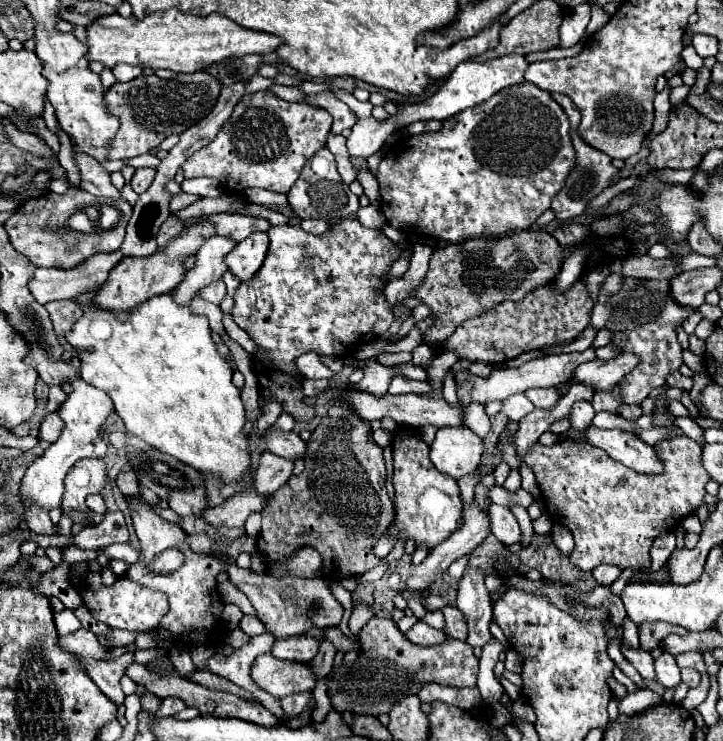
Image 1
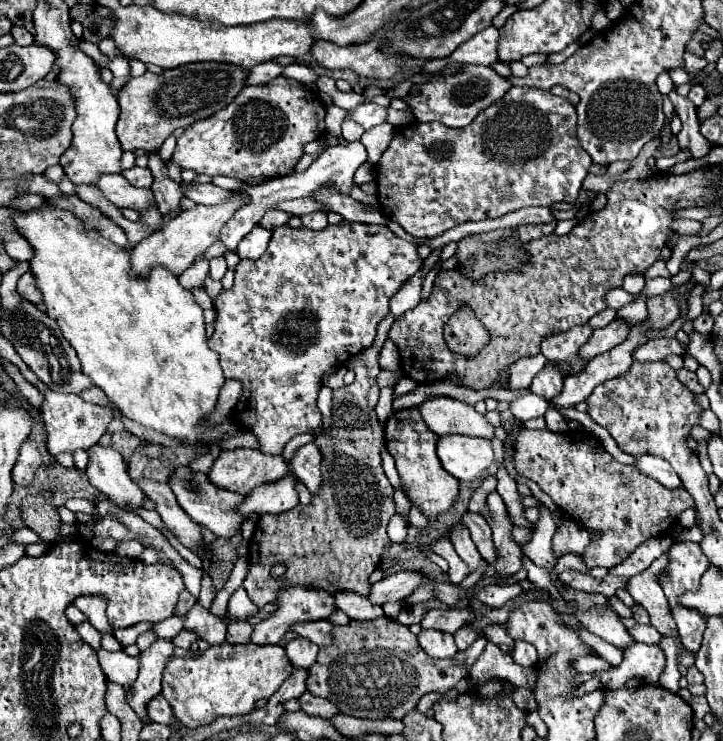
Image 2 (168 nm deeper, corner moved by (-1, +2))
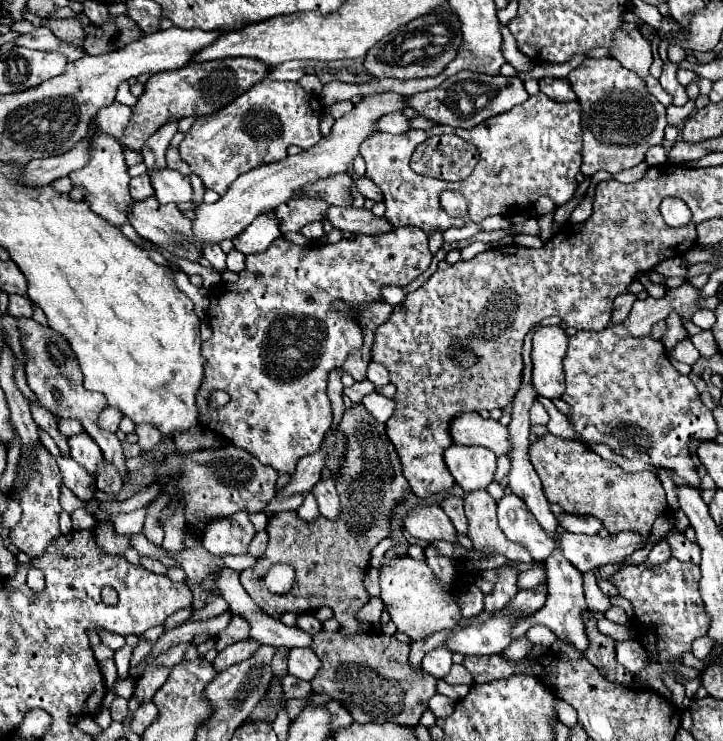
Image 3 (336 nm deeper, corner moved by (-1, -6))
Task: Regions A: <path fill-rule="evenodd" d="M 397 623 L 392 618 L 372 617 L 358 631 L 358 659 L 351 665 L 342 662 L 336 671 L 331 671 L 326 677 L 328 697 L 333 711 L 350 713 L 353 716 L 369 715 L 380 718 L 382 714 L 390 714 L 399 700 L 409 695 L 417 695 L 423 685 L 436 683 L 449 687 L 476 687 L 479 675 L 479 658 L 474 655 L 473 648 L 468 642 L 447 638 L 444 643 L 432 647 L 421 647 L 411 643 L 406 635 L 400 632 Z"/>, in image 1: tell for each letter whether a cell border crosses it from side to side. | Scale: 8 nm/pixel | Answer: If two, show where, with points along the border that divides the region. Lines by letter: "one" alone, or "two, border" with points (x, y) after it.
A: one

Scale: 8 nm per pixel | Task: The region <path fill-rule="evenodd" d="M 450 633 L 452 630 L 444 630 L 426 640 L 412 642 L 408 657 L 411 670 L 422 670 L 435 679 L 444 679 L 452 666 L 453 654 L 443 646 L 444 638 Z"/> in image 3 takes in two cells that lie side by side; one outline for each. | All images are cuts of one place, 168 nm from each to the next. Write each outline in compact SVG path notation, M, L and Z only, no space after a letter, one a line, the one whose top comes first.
M444 630L435 633L434 636L427 637L426 640L412 642L408 657L408 664L411 666L411 670L422 670L422 659L425 654L432 651L432 649L440 647L444 642L444 638L448 637L450 633L452 633L452 630Z
M442 644L425 654L422 659L422 671L427 673L428 676L435 677L435 679L444 679L452 666L451 657L453 657L453 654L448 652L448 649Z

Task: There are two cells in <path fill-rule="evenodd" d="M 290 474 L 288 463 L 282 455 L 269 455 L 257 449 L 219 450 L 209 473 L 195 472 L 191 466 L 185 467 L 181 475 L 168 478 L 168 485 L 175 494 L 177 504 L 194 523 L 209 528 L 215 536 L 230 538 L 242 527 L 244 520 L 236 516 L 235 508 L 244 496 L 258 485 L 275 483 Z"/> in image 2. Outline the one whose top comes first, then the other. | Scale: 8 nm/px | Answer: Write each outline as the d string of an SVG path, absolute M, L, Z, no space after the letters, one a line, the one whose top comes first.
M239 448L233 449L233 451L217 451L215 462L209 473L206 474L217 487L247 496L258 485L275 483L284 479L286 475L290 474L290 469L282 455L269 455L257 449Z
M191 466L185 467L181 475L173 475L168 478L168 485L175 494L177 504L184 513L194 521L194 523L204 525L209 528L215 536L230 538L236 530L242 527L244 520L236 516L235 508L243 500L244 495L232 493L228 489L214 485L206 473L195 472Z

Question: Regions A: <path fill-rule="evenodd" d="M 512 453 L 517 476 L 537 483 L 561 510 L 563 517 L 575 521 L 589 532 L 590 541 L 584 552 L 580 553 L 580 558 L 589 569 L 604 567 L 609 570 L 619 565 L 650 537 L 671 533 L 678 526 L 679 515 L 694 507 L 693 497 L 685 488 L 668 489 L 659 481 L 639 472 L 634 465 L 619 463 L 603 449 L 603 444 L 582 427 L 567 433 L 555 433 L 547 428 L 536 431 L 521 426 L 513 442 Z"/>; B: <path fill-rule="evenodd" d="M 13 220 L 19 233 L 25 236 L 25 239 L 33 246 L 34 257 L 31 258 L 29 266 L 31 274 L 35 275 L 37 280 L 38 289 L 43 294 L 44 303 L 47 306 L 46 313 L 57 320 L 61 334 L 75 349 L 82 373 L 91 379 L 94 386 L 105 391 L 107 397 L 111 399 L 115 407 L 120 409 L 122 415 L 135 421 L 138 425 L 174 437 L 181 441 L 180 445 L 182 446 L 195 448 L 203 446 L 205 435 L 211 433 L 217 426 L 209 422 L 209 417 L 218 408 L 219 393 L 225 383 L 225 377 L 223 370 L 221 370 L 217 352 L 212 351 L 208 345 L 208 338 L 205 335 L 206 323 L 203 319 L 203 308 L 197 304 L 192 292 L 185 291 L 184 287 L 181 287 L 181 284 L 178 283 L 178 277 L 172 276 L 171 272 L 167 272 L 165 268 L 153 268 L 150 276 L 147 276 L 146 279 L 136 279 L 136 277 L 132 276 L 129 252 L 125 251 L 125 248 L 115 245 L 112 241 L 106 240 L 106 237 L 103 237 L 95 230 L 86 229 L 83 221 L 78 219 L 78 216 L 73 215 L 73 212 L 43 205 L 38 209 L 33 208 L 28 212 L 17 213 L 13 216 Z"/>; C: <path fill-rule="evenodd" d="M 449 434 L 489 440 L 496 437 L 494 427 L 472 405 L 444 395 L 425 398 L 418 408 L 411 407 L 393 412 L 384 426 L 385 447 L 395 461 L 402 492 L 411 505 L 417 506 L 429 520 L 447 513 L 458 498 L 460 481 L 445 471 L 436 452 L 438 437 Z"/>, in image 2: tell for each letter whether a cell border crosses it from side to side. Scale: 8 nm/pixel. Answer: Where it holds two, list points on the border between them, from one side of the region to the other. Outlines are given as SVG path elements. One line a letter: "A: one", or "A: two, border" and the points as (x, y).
A: one
B: one
C: two, border (418, 408), (417, 410), (422, 420), (438, 436)

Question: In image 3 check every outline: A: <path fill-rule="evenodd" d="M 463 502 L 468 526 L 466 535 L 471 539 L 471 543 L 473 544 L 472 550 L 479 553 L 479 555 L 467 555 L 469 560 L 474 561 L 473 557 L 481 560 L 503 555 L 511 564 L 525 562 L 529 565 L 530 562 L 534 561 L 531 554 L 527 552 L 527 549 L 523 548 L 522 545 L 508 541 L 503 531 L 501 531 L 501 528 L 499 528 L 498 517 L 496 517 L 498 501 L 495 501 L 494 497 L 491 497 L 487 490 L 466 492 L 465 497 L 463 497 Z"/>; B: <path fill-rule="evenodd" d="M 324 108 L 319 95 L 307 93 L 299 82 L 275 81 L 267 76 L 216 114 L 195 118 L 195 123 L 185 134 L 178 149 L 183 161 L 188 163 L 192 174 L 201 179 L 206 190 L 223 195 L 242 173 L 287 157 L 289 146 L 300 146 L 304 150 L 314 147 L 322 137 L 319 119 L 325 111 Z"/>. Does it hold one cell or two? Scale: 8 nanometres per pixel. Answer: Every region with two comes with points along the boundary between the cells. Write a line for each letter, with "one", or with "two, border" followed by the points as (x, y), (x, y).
A: one
B: one

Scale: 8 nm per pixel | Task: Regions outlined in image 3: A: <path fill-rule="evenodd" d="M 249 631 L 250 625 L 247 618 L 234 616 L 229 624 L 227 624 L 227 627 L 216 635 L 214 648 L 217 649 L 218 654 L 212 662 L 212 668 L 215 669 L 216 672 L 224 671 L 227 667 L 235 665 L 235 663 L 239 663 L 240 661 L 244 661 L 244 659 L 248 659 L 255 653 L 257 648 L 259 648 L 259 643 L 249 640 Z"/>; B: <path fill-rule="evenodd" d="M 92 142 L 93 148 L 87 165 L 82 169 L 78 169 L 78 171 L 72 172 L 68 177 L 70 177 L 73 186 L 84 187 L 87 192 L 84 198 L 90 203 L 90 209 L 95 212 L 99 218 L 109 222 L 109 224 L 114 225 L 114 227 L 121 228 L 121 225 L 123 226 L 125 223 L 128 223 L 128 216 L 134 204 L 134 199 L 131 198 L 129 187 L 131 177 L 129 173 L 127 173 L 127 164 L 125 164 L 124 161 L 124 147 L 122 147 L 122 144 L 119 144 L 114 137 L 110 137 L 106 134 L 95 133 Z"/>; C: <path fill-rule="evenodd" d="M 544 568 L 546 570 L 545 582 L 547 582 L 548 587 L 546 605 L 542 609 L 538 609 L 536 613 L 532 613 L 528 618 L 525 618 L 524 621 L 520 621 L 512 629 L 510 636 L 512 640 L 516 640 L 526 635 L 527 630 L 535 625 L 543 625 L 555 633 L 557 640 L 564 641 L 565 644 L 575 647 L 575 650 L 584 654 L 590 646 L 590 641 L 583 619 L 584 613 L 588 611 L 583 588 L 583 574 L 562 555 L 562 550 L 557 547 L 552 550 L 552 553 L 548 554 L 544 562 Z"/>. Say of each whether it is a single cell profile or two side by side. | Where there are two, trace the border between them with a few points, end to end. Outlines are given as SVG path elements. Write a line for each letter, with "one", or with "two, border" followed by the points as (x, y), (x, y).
A: two, border (248, 638), (232, 642), (218, 652)
B: one
C: one

